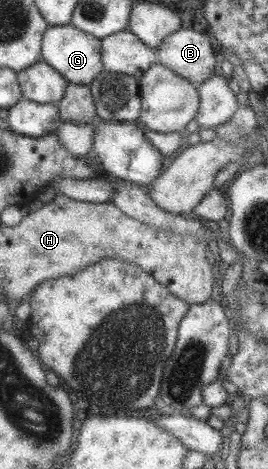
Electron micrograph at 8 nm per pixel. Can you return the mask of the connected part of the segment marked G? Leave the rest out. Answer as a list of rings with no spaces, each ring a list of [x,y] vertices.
[[[72,24],[47,26],[41,39],[41,59],[68,83],[88,85],[102,70],[101,39],[76,29]]]

